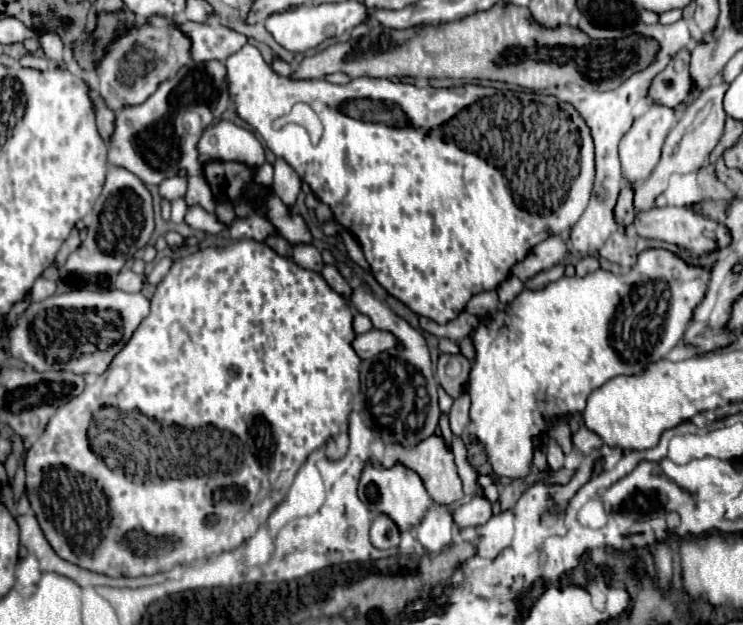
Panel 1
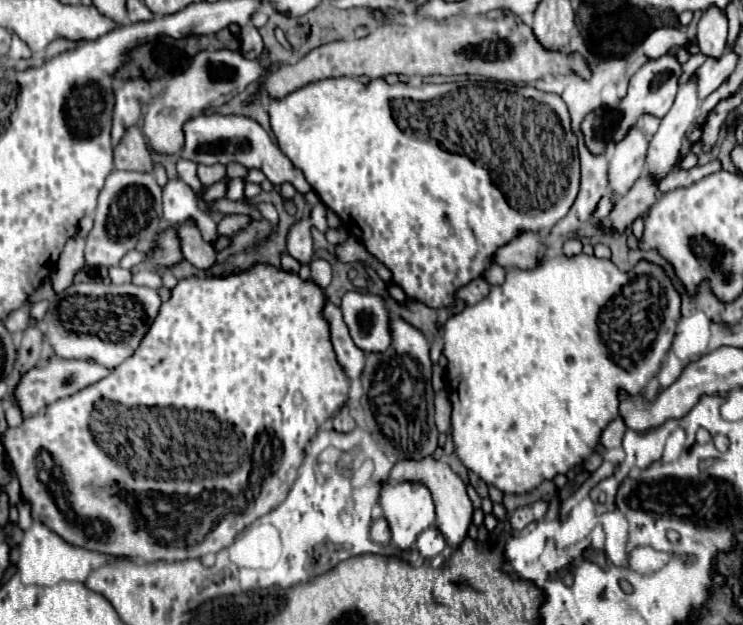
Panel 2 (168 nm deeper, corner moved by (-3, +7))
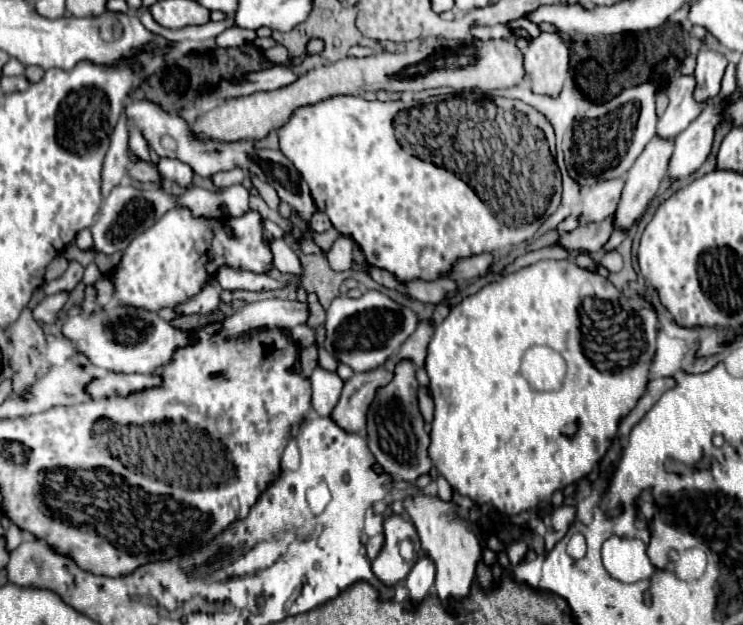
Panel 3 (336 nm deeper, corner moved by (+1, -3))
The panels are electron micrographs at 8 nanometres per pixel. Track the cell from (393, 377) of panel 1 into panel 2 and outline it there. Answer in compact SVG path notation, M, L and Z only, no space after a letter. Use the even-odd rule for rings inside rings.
M395 316L391 320L393 344L383 354L367 354L363 370L361 408L373 440L391 460L423 460L437 448L437 428L433 420L431 358L427 338Z

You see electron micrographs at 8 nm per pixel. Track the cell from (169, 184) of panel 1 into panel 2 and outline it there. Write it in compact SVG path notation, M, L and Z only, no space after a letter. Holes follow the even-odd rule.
M201 164L197 168L197 176L199 176L199 180L201 180L203 186L211 186L211 184L221 182L223 178L227 178L227 168L223 164L213 164L213 166Z

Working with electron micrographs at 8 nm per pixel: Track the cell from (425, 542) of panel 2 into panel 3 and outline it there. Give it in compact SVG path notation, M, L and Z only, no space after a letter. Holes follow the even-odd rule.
M421 556L405 580L405 586L409 588L409 600L421 602L431 592L433 582L435 582L433 560L429 556Z

